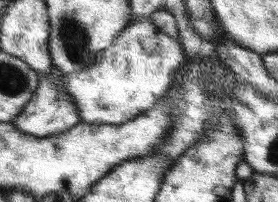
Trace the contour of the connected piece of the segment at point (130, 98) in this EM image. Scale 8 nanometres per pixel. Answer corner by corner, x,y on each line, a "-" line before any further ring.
143,17
138,21
132,21
128,24
117,36
116,39
110,44
110,47
107,50
101,51
94,59
94,65
83,69
82,71
66,74
61,77
61,87
65,89
66,93
71,95
74,105
76,106
79,118
84,123
112,123
114,125
120,125
121,123
126,123
131,119
138,117
138,115
148,111
151,107
154,107
154,104
159,100
160,97
164,96
164,93
171,87
173,79
175,78
175,69
178,68
178,65
182,65
186,61
186,51
184,51
183,45
178,42
176,37
170,37
165,33
162,33
153,23
151,18

